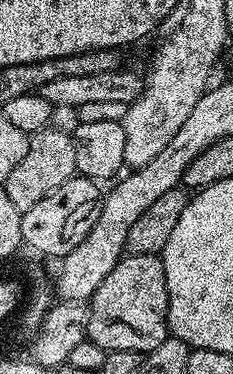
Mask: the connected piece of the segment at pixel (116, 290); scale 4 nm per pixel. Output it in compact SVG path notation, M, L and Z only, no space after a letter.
M126 254L103 278L99 290L88 300L89 317L85 335L95 346L107 352L131 350L147 353L155 350L171 334L167 322L169 295L160 255Z

